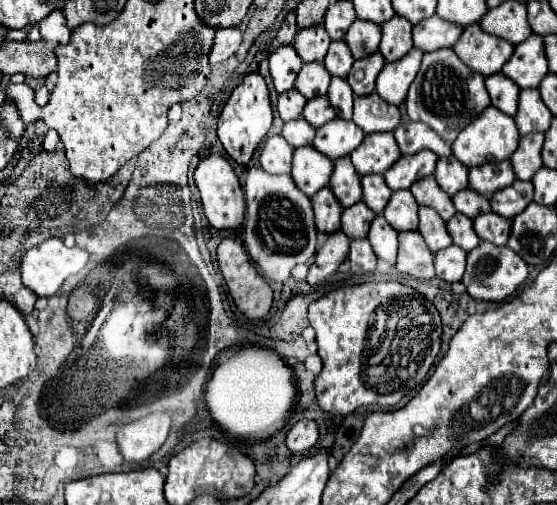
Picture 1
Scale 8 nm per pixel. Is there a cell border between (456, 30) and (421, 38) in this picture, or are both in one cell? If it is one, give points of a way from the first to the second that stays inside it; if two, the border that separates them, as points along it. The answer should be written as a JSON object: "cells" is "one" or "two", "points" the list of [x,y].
{"cells":"one","points":[[445,42]]}

